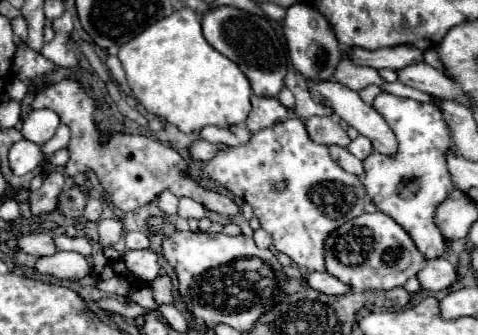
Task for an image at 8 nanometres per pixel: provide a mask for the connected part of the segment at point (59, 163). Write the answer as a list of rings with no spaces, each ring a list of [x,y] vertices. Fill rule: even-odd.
[[[62,149],[55,152],[52,155],[52,158],[49,161],[46,161],[44,164],[44,171],[40,176],[44,179],[48,175],[48,168],[50,165],[55,165],[57,167],[65,167],[69,160],[69,152],[67,149]]]

